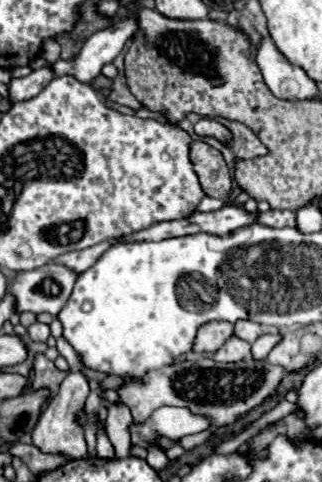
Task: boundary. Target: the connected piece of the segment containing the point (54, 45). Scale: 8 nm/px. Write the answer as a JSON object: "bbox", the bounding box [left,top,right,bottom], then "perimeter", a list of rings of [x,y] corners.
{"bbox":[39,39,61,63],"perimeter":[[[47,39],[47,43],[43,43],[43,51],[39,51],[39,55],[49,63],[55,63],[55,59],[59,59],[59,53],[61,45],[57,43],[57,39]]]}

